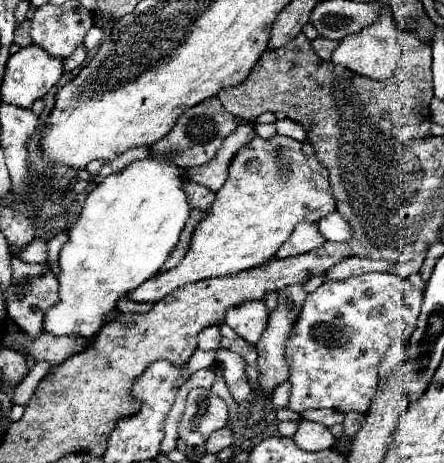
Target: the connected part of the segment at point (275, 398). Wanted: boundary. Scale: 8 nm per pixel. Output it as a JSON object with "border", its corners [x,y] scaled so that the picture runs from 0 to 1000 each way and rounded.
{"border":[[[637,823],[637,832],[624,832],[624,840],[610,849],[610,866],[615,866],[615,879],[646,879],[651,870],[651,840],[655,840],[655,827],[651,823]]]}

